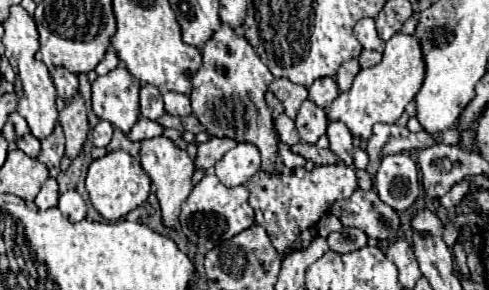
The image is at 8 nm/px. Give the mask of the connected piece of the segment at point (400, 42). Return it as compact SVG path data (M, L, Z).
M394 34L382 54L382 62L368 70L360 70L354 78L350 92L342 92L330 106L328 120L340 120L348 126L348 130L368 140L372 136L372 126L378 122L394 124L408 102L414 100L420 86L424 82L424 54L420 54L420 42L416 42L414 34Z

